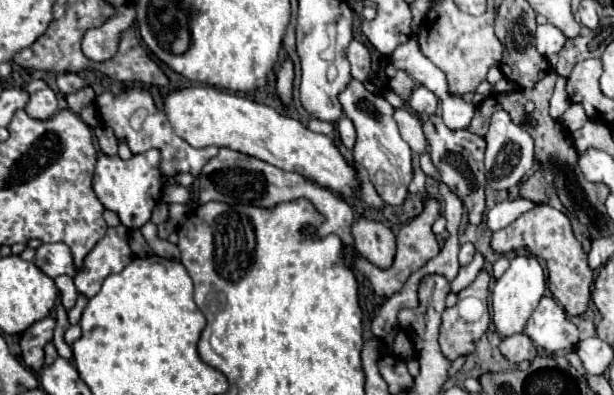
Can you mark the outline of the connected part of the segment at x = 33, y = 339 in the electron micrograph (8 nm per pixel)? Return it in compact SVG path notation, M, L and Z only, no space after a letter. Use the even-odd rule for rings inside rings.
M46 317L46 319L34 323L30 329L26 329L20 339L22 361L34 373L40 373L44 367L44 345L48 341L52 341L54 325L56 325L56 321L52 317Z

